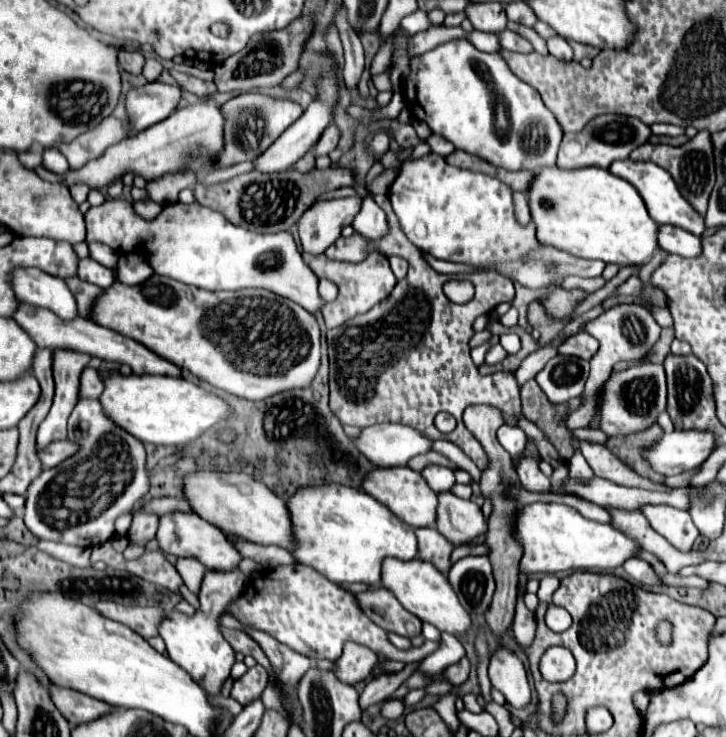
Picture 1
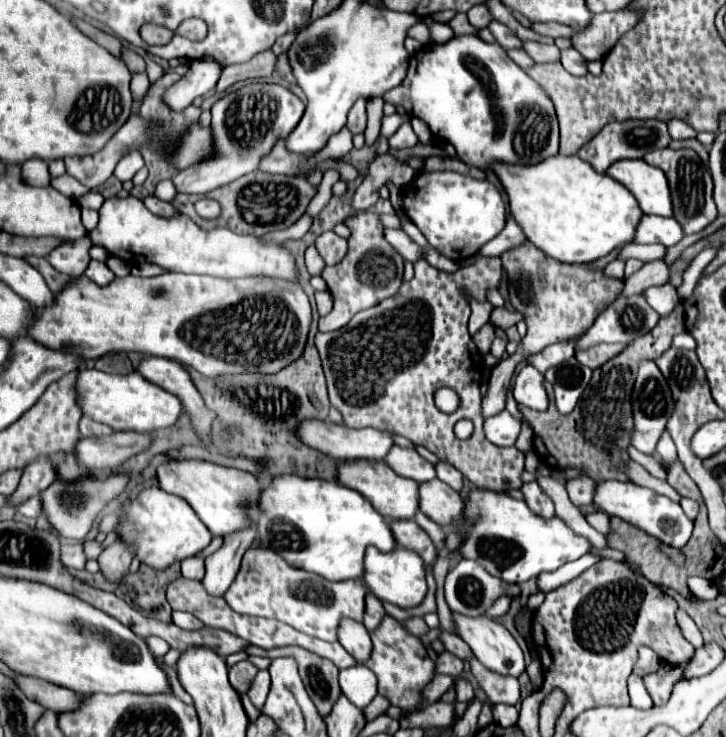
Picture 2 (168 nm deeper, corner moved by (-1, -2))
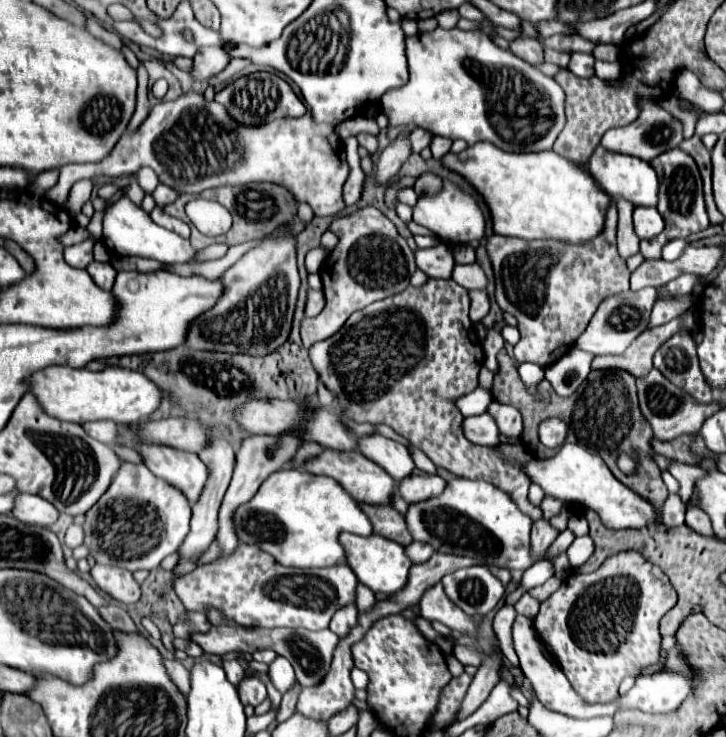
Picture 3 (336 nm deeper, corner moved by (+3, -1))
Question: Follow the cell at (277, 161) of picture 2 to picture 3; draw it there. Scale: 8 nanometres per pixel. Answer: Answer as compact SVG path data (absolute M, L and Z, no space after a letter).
M184 92L180 98L172 102L158 102L144 124L134 132L118 140L110 156L98 164L66 164L60 168L60 180L58 184L46 194L52 202L64 204L68 198L68 192L74 182L84 180L84 178L94 178L96 174L104 176L124 176L124 174L136 174L140 168L152 168L158 176L158 180L164 186L174 188L178 194L200 194L202 190L208 188L218 188L218 186L238 186L238 184L252 184L252 182L272 182L272 184L282 184L290 188L290 194L294 200L310 204L316 216L336 216L338 212L344 210L344 200L342 200L342 186L348 180L350 168L346 162L346 150L344 142L340 136L334 132L332 124L314 124L314 118L310 112L306 112L302 118L282 118L274 120L270 124L258 124L258 126L246 126L238 124L236 120L230 120L230 114L222 104L218 102L208 102L204 108L204 96L198 92Z

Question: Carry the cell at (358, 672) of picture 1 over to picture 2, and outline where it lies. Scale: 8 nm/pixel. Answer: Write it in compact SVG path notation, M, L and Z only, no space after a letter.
M342 621L340 629L338 629L338 641L342 643L342 647L356 659L358 665L366 663L366 659L372 653L372 641L370 641L370 633L366 631L366 627L362 623L356 621Z

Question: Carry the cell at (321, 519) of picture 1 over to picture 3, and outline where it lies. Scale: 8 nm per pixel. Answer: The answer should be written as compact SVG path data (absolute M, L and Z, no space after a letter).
M296 468L270 474L254 498L234 512L234 526L240 542L258 546L282 566L294 568L326 568L344 562L344 548L338 542L340 532L372 534L368 516L334 478L312 476Z

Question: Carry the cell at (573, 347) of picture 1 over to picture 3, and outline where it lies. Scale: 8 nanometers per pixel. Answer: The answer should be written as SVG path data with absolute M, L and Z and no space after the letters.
M688 310L680 318L670 320L668 324L662 324L662 326L652 328L652 330L644 330L630 344L630 348L624 354L620 354L620 356L596 356L594 362L592 362L592 368L594 370L618 368L618 370L626 370L626 372L634 374L636 378L646 376L646 372L652 370L654 352L662 346L664 340L668 340L670 336L680 332L682 326L686 326L690 330L696 330L698 328L698 312Z

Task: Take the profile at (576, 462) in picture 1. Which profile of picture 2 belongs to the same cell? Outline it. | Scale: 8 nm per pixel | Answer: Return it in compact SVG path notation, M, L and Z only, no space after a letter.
M580 475L580 477L574 477L566 483L566 491L570 495L570 501L580 507L580 505L590 505L592 499L594 499L594 481L590 481L586 475Z

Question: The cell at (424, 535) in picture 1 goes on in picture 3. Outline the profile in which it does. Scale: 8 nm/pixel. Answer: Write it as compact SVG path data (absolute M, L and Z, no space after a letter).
M358 504L362 508L362 512L370 518L372 528L376 534L394 540L402 546L412 542L412 536L406 528L406 520L400 512L396 512L390 504Z

